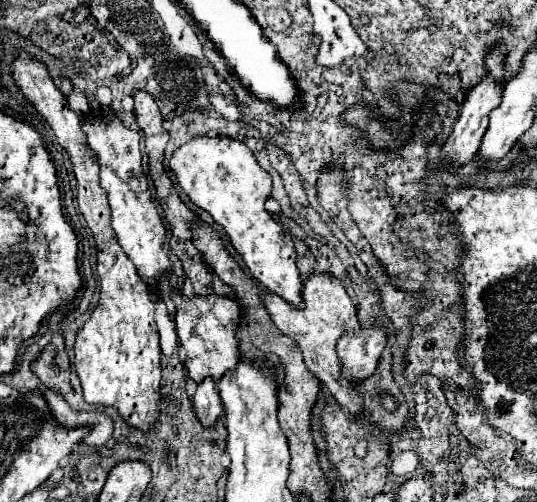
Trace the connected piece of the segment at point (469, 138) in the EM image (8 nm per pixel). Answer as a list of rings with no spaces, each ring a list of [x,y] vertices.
[[[492,50],[488,56],[486,56],[486,66],[490,70],[490,78],[482,80],[480,84],[476,84],[468,96],[466,96],[466,102],[462,104],[460,108],[460,116],[458,120],[454,122],[454,128],[452,128],[452,134],[446,138],[446,142],[442,144],[442,158],[450,164],[450,166],[464,166],[466,162],[472,160],[472,156],[476,154],[478,146],[480,146],[480,140],[488,128],[488,114],[500,104],[500,98],[502,98],[502,88],[500,88],[500,82],[502,82],[502,76],[504,76],[504,68],[502,68],[502,62],[504,62],[504,52],[502,50]]]

